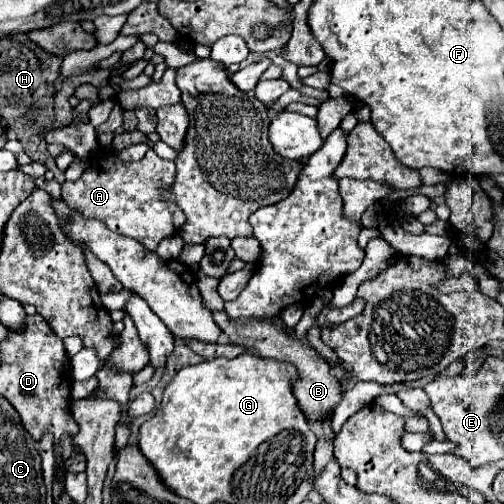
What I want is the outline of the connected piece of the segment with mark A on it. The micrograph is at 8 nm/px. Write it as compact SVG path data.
M99 148L87 158L87 168L79 180L61 184L61 200L83 218L97 218L111 232L129 236L149 252L155 252L163 238L177 234L185 224L181 208L173 200L163 198L161 192L167 188L163 180L175 180L175 162L159 158L153 150L147 150L137 162L123 162L115 150Z

